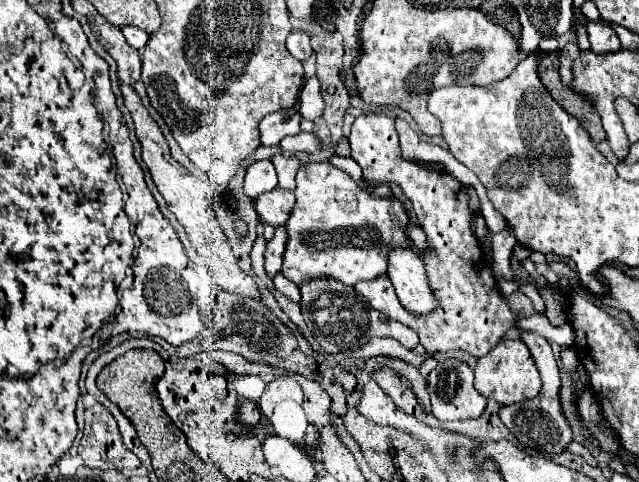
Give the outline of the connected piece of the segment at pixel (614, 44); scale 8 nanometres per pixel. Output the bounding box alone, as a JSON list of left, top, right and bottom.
[588,23,620,53]

